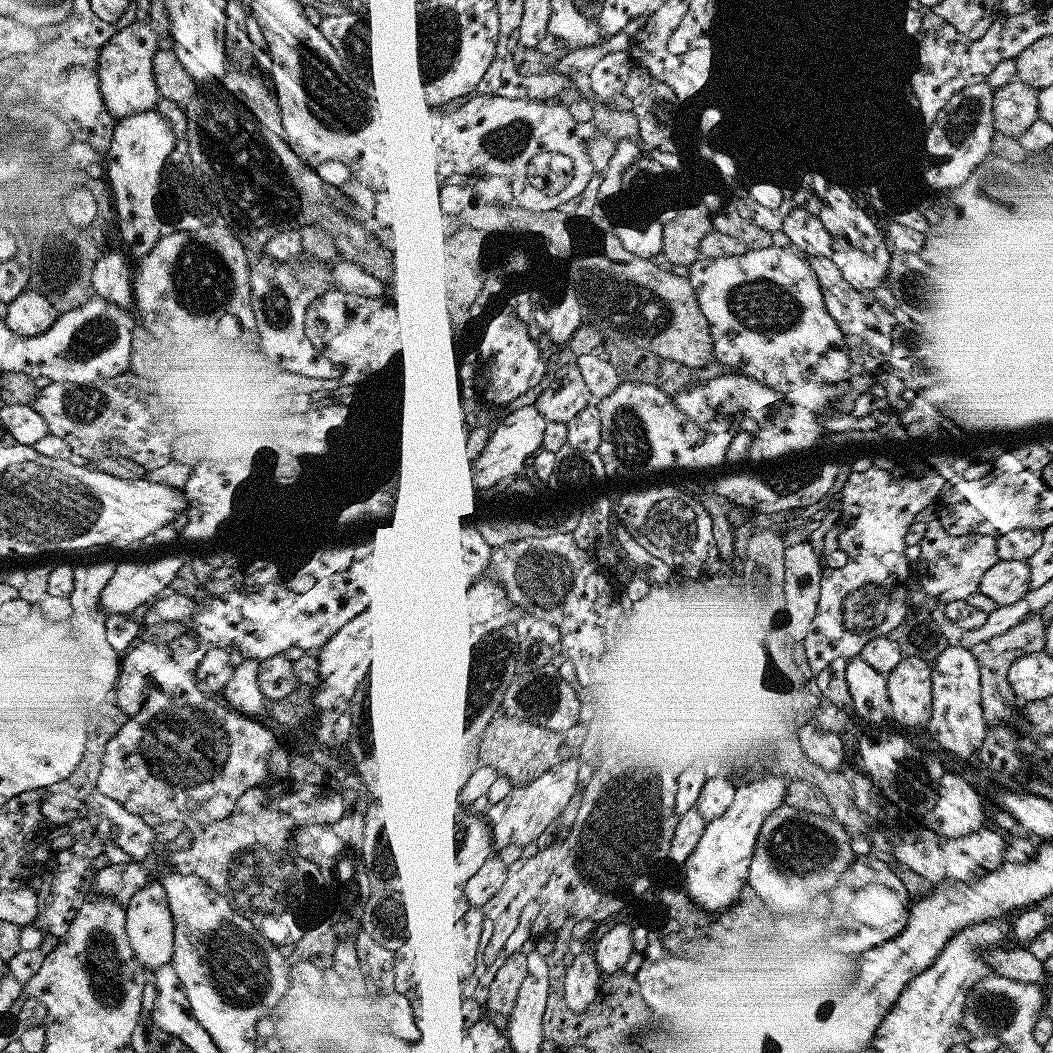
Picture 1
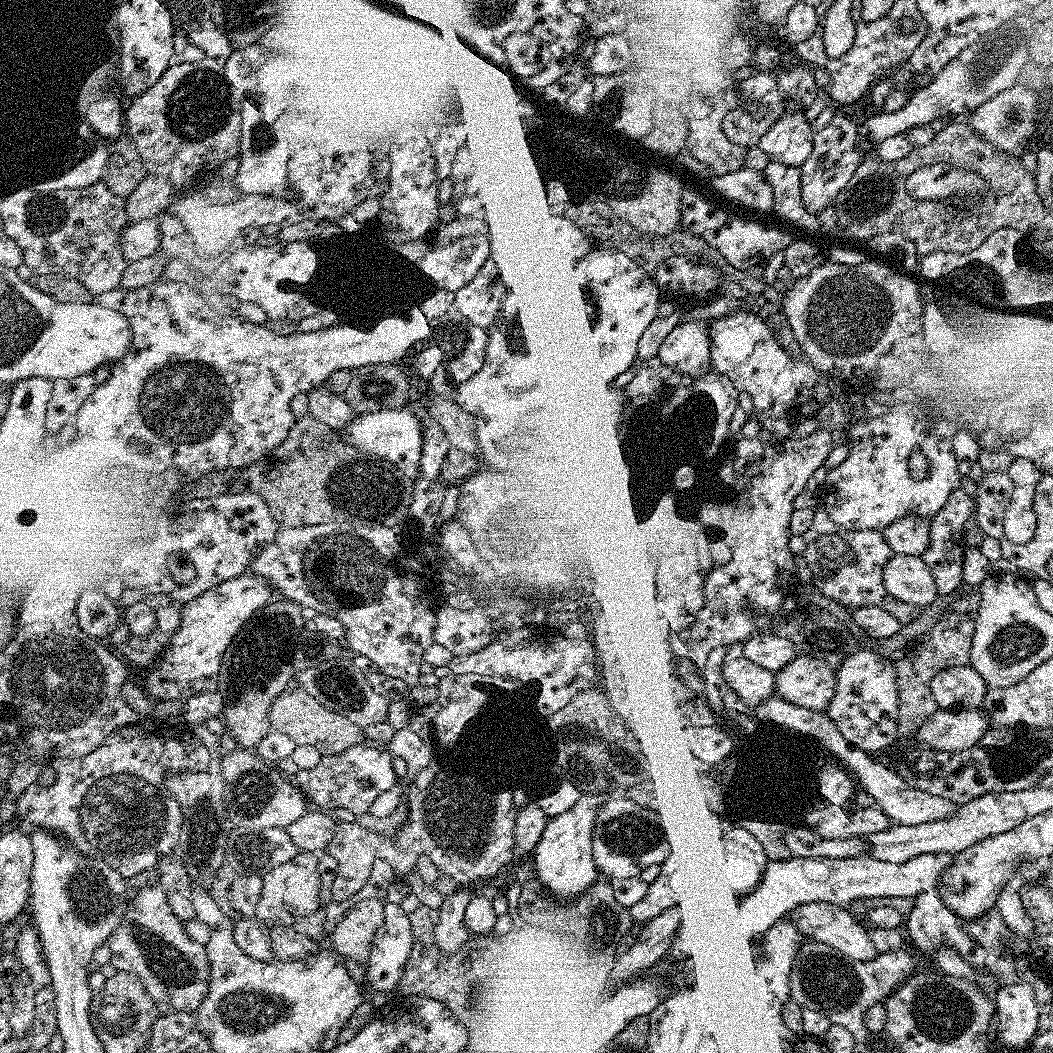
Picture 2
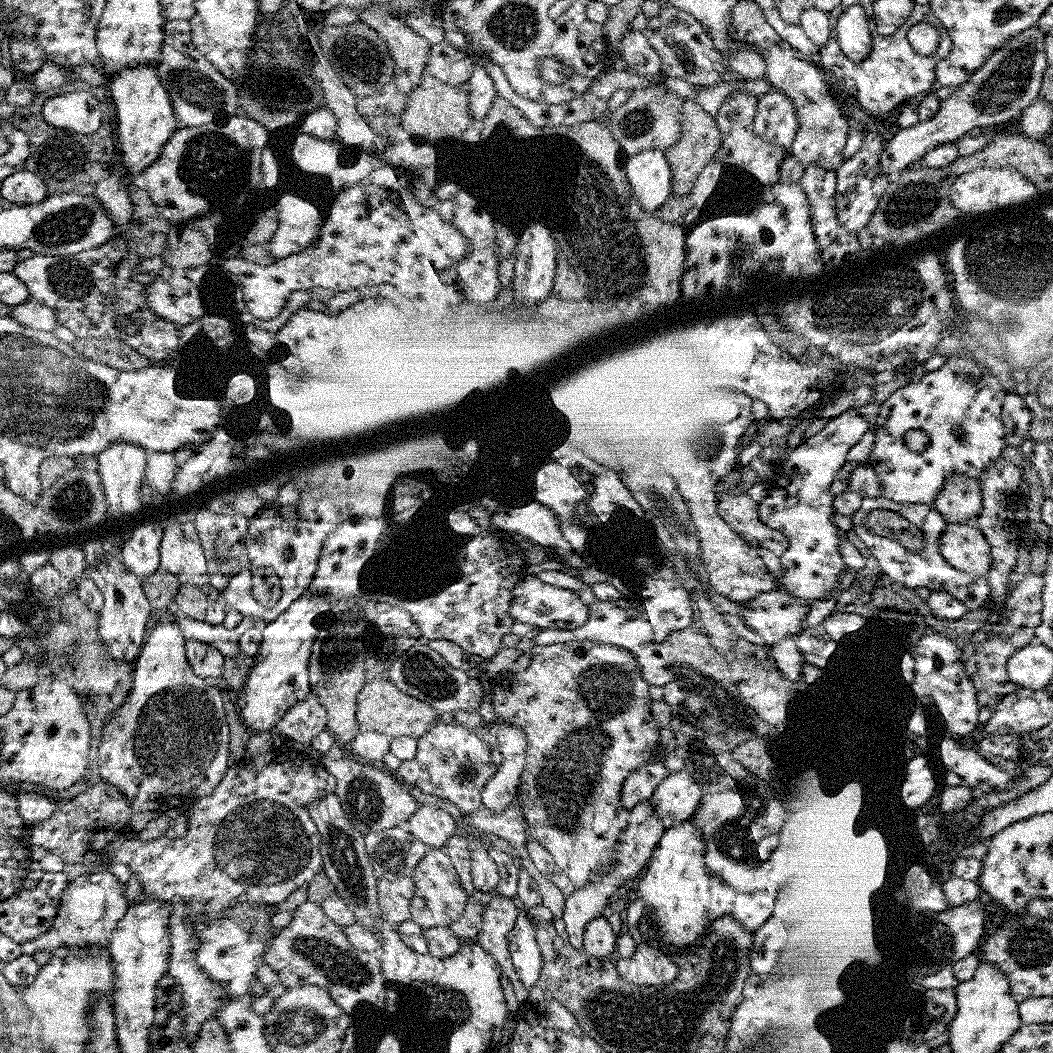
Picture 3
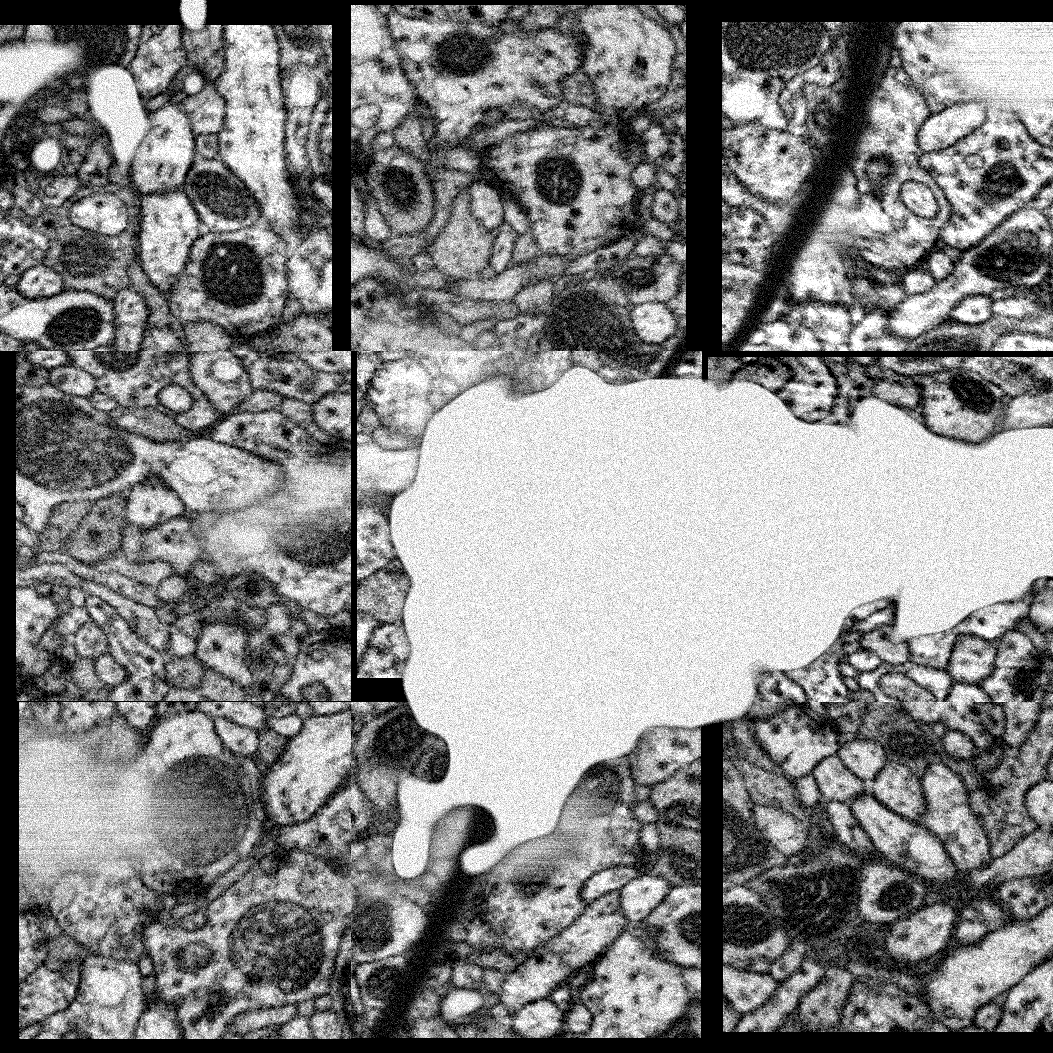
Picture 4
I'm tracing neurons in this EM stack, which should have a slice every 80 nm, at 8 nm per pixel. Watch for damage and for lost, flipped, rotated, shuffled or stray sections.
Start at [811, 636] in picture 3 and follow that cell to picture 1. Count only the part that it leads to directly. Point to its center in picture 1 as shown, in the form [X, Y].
[870, 692]

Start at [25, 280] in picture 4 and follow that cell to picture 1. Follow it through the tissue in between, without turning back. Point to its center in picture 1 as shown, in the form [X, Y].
[31, 315]

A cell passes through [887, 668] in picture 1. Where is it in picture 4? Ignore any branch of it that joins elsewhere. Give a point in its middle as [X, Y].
[863, 758]

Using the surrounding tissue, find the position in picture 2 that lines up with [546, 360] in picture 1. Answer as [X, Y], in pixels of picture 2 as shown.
[454, 218]

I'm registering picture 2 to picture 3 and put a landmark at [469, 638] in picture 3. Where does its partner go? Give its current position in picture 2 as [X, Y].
[392, 660]

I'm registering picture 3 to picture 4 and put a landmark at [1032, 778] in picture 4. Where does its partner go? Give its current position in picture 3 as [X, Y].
[1017, 642]

